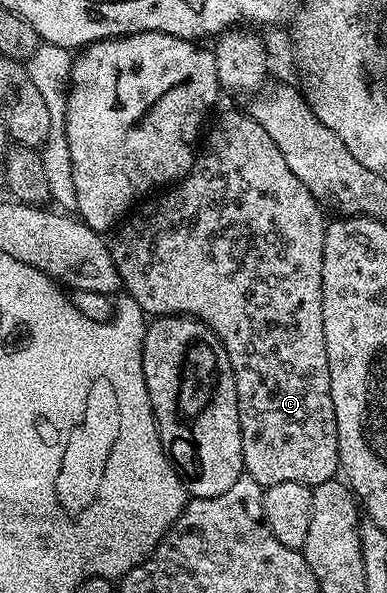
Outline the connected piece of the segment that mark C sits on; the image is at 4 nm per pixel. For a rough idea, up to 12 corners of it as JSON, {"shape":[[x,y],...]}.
{"shape":[[250,113],[110,243],[221,340],[245,473],[340,473],[325,210]]}

